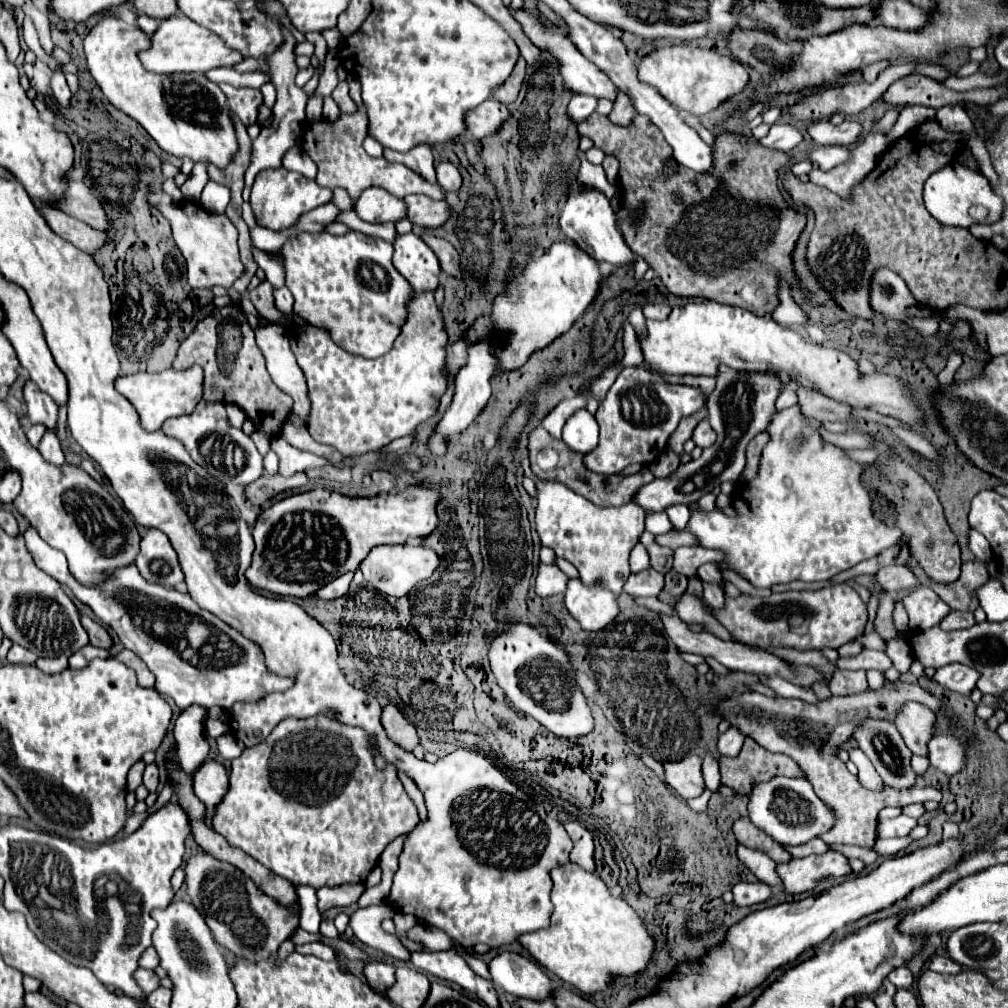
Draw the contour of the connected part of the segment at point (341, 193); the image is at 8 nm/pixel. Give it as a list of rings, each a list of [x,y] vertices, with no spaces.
[[[334,189],[334,199],[332,201],[336,203],[336,207],[342,207],[342,211],[350,211],[352,205],[354,205],[354,201],[346,193],[346,189]]]

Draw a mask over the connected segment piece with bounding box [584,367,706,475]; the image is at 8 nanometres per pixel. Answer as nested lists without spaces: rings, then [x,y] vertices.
[[[624,367],[596,411],[600,445],[590,455],[584,455],[584,463],[590,471],[600,475],[616,475],[632,463],[650,465],[666,451],[668,439],[676,431],[680,419],[704,407],[706,395],[698,387],[672,385],[642,367]]]

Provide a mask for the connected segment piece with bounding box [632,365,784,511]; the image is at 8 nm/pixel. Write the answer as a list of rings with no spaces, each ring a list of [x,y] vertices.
[[[718,365],[716,389],[708,397],[708,421],[714,431],[718,431],[718,441],[714,447],[702,451],[700,459],[692,459],[686,465],[680,465],[674,475],[664,479],[654,479],[648,485],[642,485],[632,501],[646,511],[664,511],[676,503],[692,503],[702,495],[710,493],[716,485],[724,481],[738,481],[744,461],[746,461],[746,445],[748,441],[766,429],[770,423],[770,415],[774,415],[778,391],[782,391],[784,383],[772,371],[734,371],[726,365]]]

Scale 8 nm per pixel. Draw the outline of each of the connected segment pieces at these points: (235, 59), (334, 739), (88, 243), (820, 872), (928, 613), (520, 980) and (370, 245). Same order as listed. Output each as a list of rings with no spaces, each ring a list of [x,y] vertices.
[[[178,15],[160,21],[158,31],[152,35],[152,47],[144,51],[140,57],[144,69],[152,73],[206,73],[216,67],[234,67],[244,59],[240,51],[230,49],[210,29],[198,27],[198,23]]]
[[[318,715],[310,719],[286,719],[286,723],[278,723],[278,727],[270,733],[270,737],[264,743],[260,743],[258,747],[244,749],[244,753],[232,761],[230,789],[216,807],[216,813],[212,817],[212,827],[232,847],[242,849],[246,855],[254,857],[258,863],[268,867],[272,873],[290,879],[294,885],[310,885],[314,889],[320,889],[320,887],[338,887],[344,883],[364,883],[368,873],[378,865],[378,859],[382,851],[388,847],[388,843],[400,835],[410,833],[418,821],[420,819],[418,819],[416,805],[406,795],[394,767],[386,767],[386,771],[378,771],[374,767],[370,745],[366,743],[366,733],[358,731],[358,727],[342,727],[342,723],[334,723],[334,719],[326,719],[324,715]]]
[[[38,207],[42,217],[46,219],[48,227],[60,235],[62,239],[74,243],[74,247],[82,251],[94,251],[106,243],[106,235],[100,231],[94,231],[86,223],[78,223],[78,219],[70,219],[70,215],[62,215],[62,211],[54,207]]]
[[[828,851],[822,855],[808,855],[804,859],[790,859],[788,863],[778,863],[776,873],[782,881],[786,895],[798,895],[812,891],[818,881],[826,877],[844,877],[852,869],[842,853]]]
[[[916,587],[902,599],[912,629],[930,629],[940,625],[940,621],[950,613],[950,607],[930,589],[930,587]]]
[[[500,953],[494,957],[490,973],[494,985],[500,985],[506,993],[520,999],[544,1001],[552,999],[556,991],[556,983],[534,961],[518,953]]]
[[[350,231],[344,237],[330,233],[298,233],[280,249],[286,287],[294,295],[294,313],[306,323],[326,327],[342,349],[352,355],[386,355],[406,321],[410,283],[392,265],[392,243]]]

